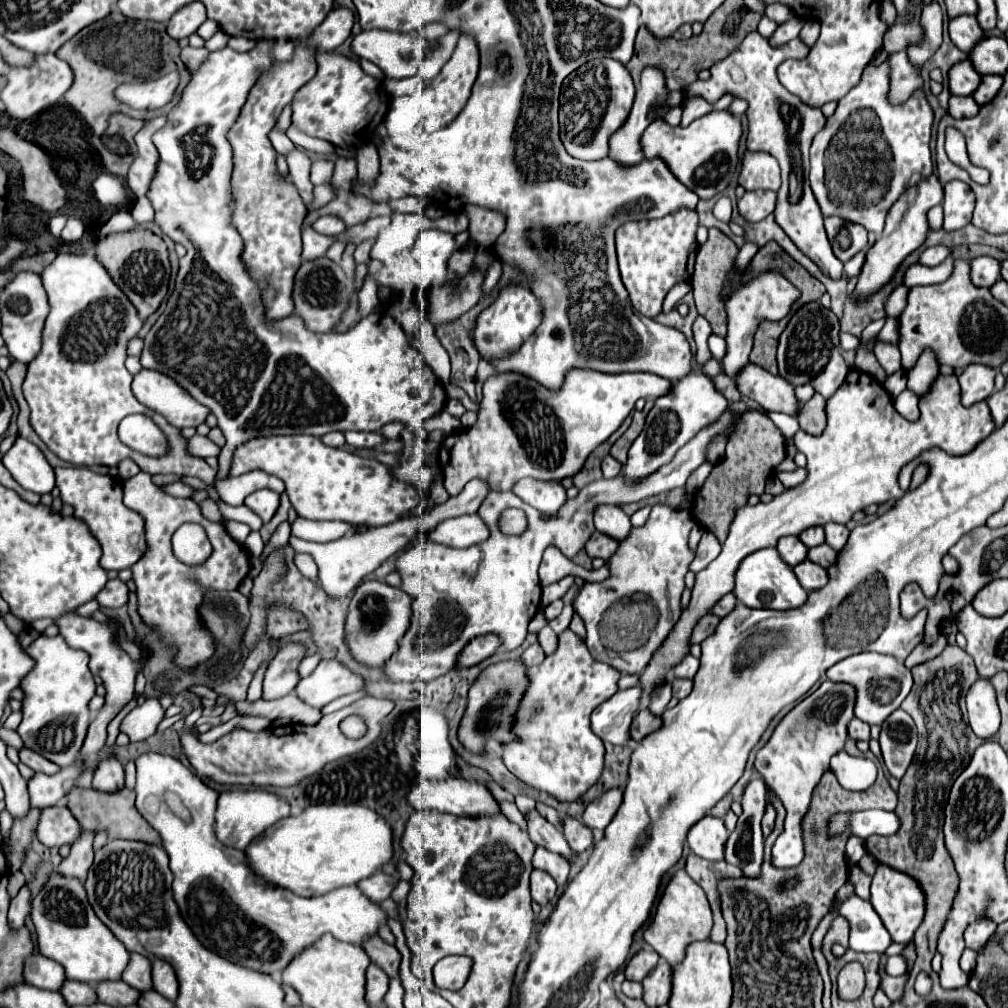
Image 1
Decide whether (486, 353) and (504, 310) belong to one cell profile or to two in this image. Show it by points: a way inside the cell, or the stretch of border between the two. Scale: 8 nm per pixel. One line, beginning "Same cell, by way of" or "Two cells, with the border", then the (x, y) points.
Same cell, by way of (501, 332)

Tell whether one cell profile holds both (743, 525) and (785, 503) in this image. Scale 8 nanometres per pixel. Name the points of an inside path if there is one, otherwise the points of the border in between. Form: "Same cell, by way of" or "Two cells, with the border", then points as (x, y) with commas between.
Same cell, by way of (764, 511)

